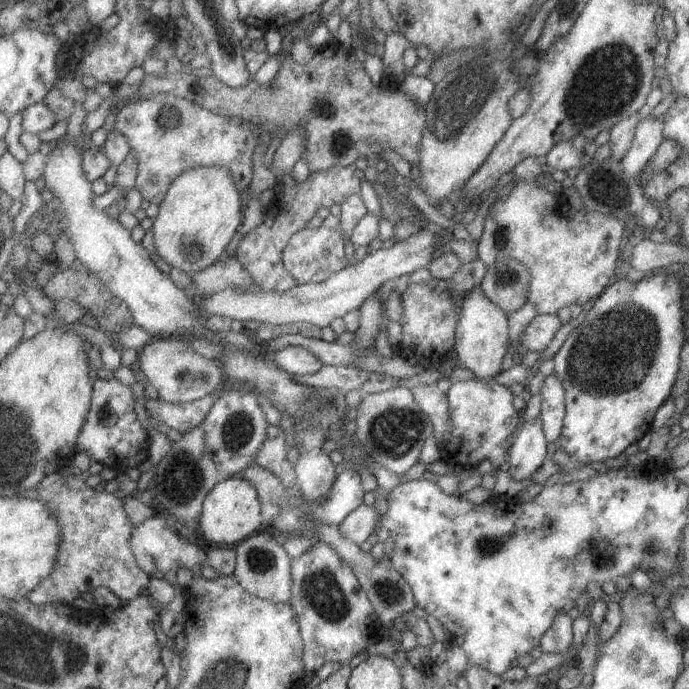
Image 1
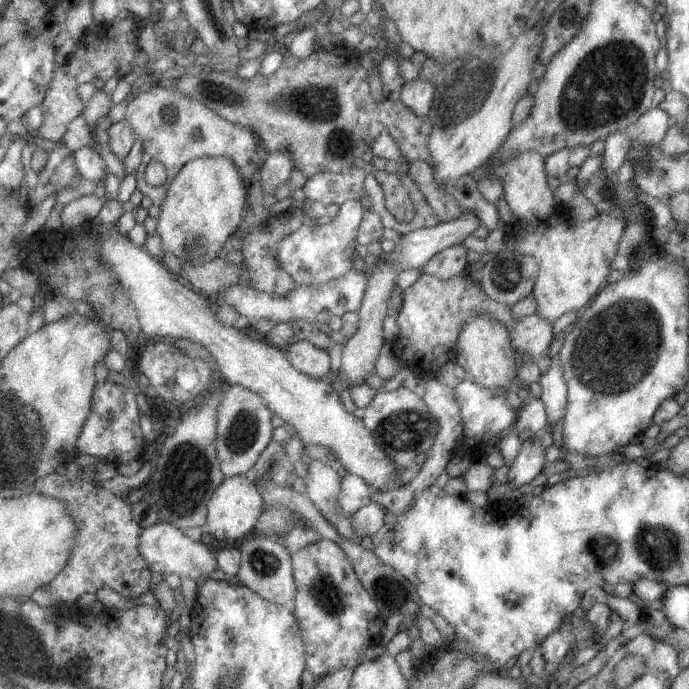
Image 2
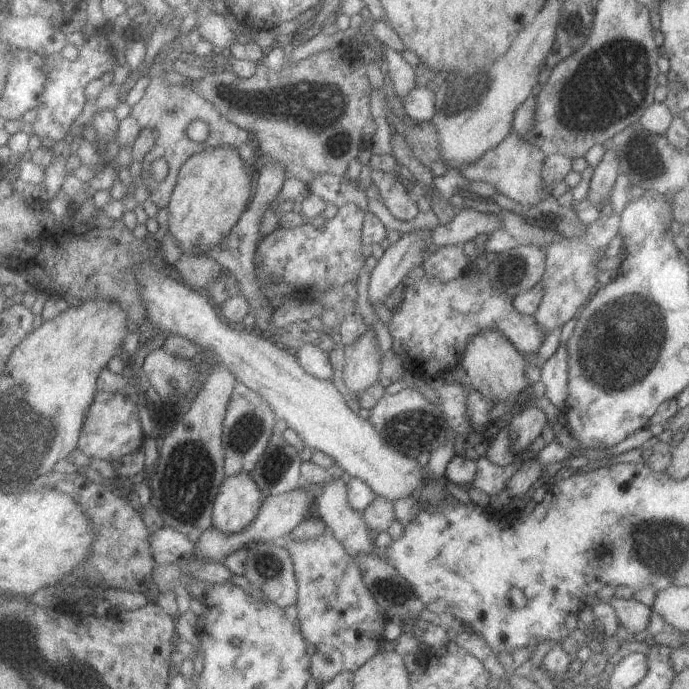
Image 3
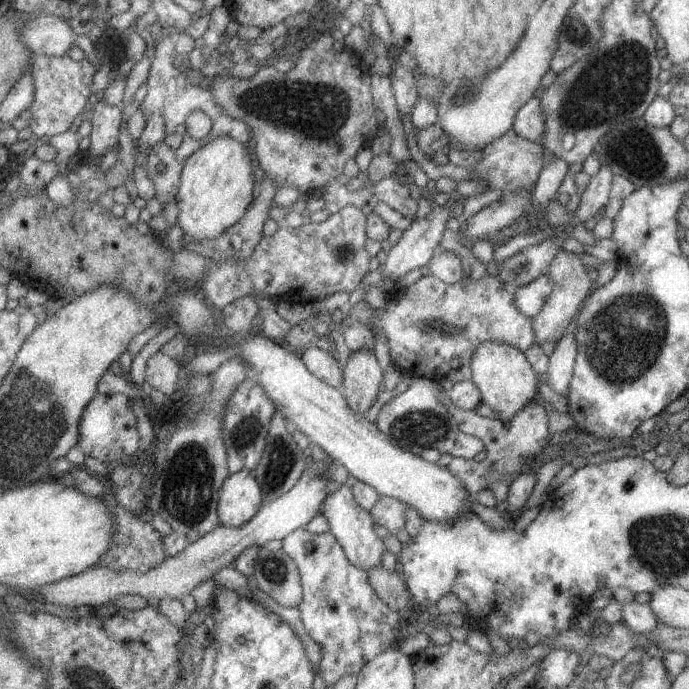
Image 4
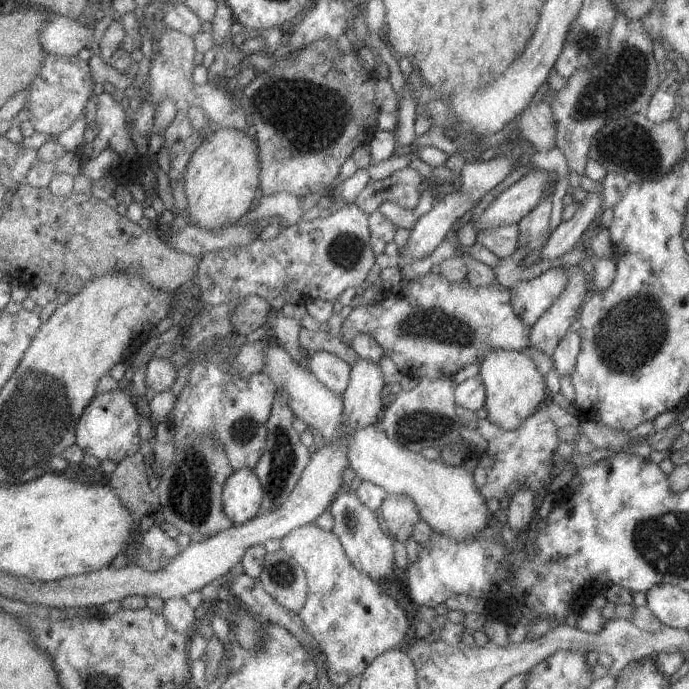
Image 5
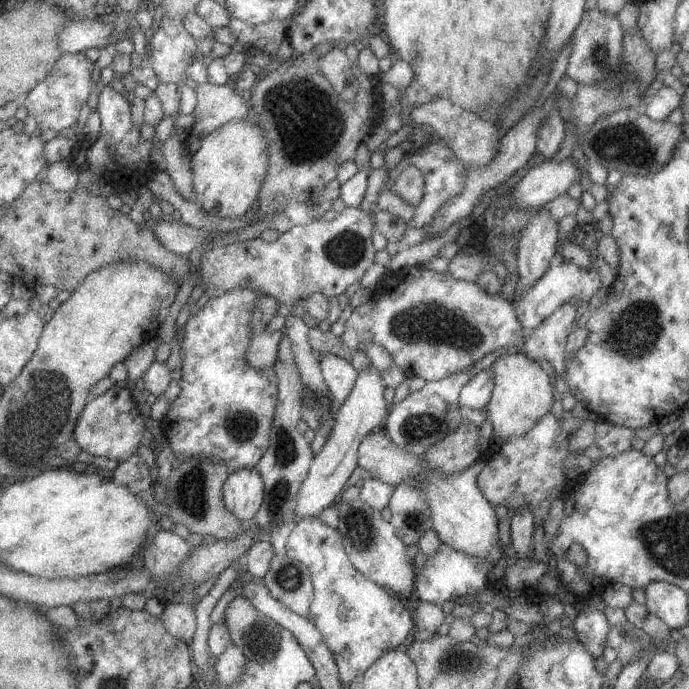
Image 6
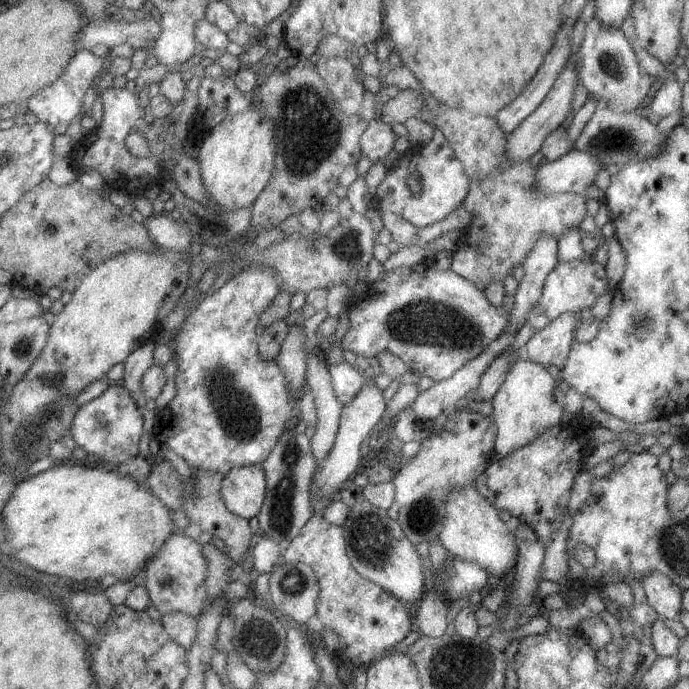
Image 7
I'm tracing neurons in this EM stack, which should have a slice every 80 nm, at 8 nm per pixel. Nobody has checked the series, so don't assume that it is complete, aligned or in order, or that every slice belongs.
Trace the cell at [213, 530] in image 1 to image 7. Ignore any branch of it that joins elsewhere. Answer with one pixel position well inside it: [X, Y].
[242, 490]

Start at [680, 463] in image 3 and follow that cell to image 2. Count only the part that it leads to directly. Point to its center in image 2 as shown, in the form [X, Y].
[688, 452]

